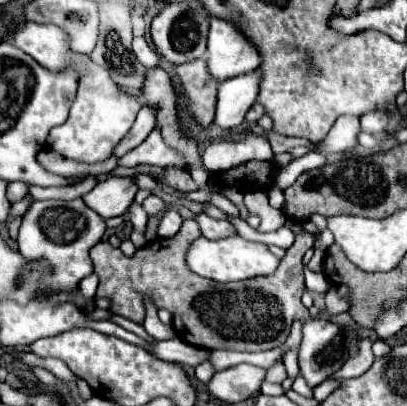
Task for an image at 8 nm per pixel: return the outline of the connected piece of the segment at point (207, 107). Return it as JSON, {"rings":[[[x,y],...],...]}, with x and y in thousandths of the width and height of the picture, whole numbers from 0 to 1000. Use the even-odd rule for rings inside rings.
{"rings":[[[479,145],[440,160],[435,185],[445,190],[464,239],[464,273],[499,313],[514,313],[514,303],[528,288],[533,200],[514,180],[504,145]]]}

